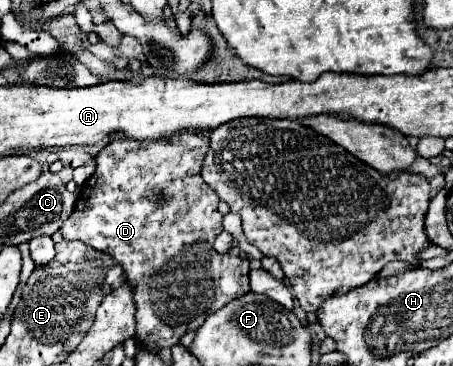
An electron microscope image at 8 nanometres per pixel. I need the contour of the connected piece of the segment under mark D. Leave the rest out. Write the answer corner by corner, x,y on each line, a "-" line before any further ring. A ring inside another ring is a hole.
116,134
112,138
110,144
106,144
98,154
96,154
96,172
84,182
82,192
76,200
74,212
72,216
62,224
62,234
66,240
80,240
100,252
112,254
126,270
126,278
132,286
134,292
134,302
136,302
136,334
138,338
142,338
142,342
150,342
150,346
154,346
154,350
162,350
162,348
170,348
172,344
176,344
180,340
180,336
158,336
158,332
166,326
188,326
188,330
198,330
204,320
214,314
216,310
220,310
224,304
228,304
230,300
250,292
248,286
248,260
242,258
226,258
224,254
218,254
214,250
214,238
222,232
222,214
218,212
218,194
202,180
201,172
204,162
204,156
210,148
210,136
208,134
178,134
178,138
170,138
170,142
134,142
130,138
126,138
124,134

